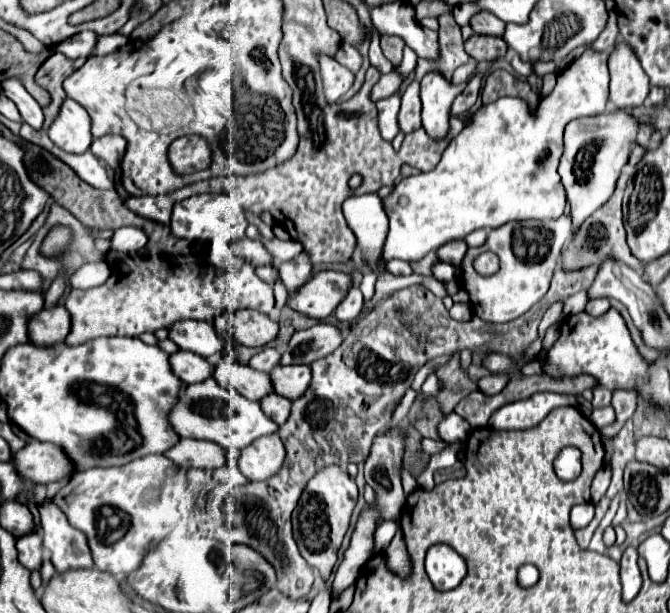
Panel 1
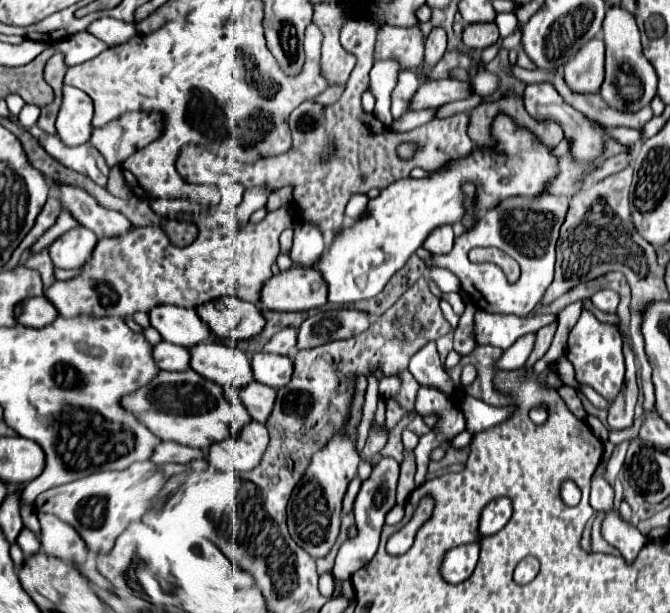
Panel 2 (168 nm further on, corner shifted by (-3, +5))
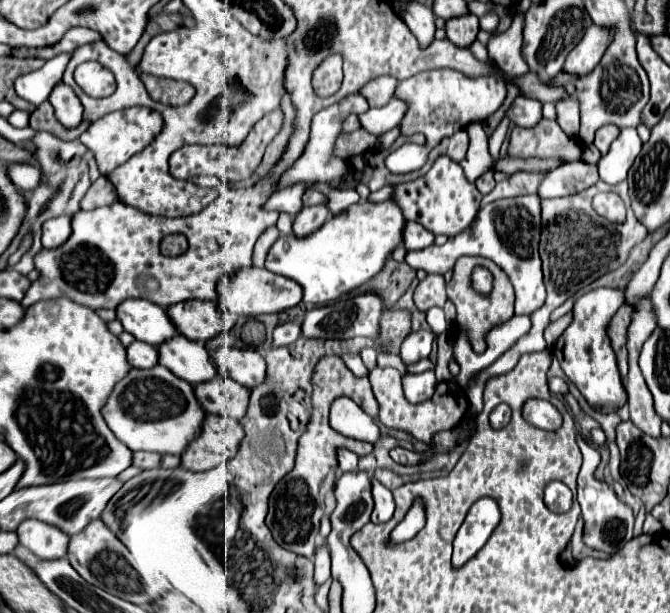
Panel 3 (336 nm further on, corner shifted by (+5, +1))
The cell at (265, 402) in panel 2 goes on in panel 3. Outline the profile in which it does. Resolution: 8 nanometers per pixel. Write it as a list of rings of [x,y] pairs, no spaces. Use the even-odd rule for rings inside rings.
[[[217,373],[211,381],[193,385],[193,391],[205,413],[227,415],[233,419],[241,419],[241,415],[245,415],[249,389],[221,373]]]

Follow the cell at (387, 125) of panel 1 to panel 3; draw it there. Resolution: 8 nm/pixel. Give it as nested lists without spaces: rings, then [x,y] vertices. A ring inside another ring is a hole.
[[[353,93],[349,97],[345,97],[341,103],[335,103],[323,111],[319,111],[315,117],[313,117],[313,125],[311,125],[311,137],[309,137],[309,143],[307,143],[307,149],[305,153],[297,159],[297,165],[291,167],[291,171],[287,171],[281,181],[279,181],[279,189],[287,187],[287,185],[293,185],[297,181],[331,181],[331,179],[343,179],[347,175],[347,161],[343,159],[337,159],[333,157],[333,143],[335,143],[335,137],[339,135],[339,129],[341,129],[341,121],[351,115],[351,113],[361,113],[361,111],[367,111],[369,105],[365,103],[365,97],[359,95],[359,93]]]

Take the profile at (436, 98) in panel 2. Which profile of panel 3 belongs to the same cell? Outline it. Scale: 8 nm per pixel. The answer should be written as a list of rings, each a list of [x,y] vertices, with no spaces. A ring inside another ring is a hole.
[[[391,99],[387,105],[379,109],[369,109],[361,113],[359,123],[367,133],[379,137],[393,129],[401,121],[401,115],[405,115],[405,103],[401,103],[399,99]]]

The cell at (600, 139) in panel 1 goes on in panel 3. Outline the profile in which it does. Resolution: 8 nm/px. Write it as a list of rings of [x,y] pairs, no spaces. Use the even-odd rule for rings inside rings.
[[[519,95],[509,111],[509,117],[519,127],[533,127],[541,119],[541,103],[537,99]]]

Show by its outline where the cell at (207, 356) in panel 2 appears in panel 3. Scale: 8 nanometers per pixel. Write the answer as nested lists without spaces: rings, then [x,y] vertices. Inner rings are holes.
[[[179,333],[161,343],[157,347],[157,353],[163,367],[191,385],[209,381],[213,373],[217,373],[217,367],[213,367],[213,359],[209,359],[207,349],[201,343],[189,341]]]

